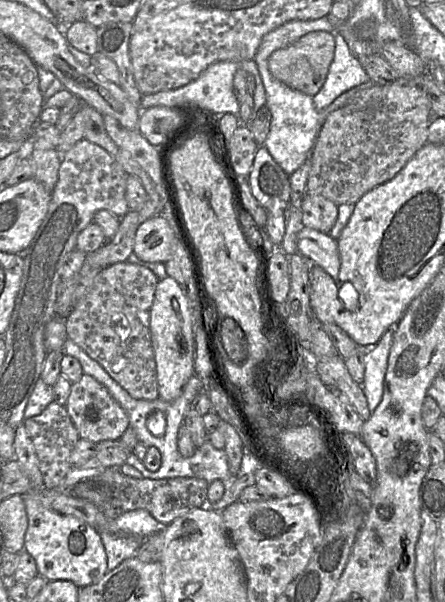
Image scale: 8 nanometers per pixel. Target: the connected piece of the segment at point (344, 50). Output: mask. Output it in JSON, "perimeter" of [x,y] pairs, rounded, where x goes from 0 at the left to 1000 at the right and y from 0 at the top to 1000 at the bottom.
{"perimeter":[[[753,56],[753,86],[733,133],[717,153],[701,161],[717,184],[739,176],[771,153],[831,133],[807,98],[789,86],[773,61]]]}

